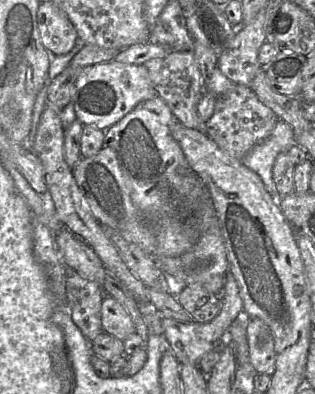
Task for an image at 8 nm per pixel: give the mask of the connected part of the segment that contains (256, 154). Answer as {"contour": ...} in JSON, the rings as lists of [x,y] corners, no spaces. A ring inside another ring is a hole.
{"contour":[[[278,118],[271,135],[255,145],[242,159],[243,164],[257,173],[268,193],[278,201],[278,192],[273,180],[273,166],[277,156],[296,144],[293,128]]]}

